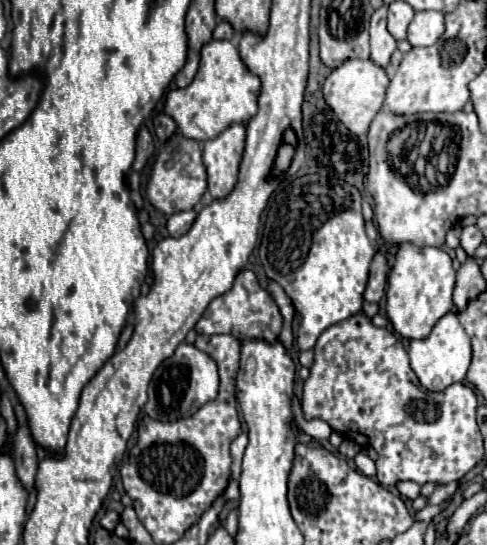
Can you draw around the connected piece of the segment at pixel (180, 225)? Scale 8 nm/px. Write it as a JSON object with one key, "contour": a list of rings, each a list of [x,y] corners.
{"contour":[[[188,210],[188,212],[182,212],[182,214],[174,214],[168,218],[168,232],[170,236],[178,238],[182,234],[186,234],[190,230],[190,226],[194,224],[196,220],[196,210]]]}

